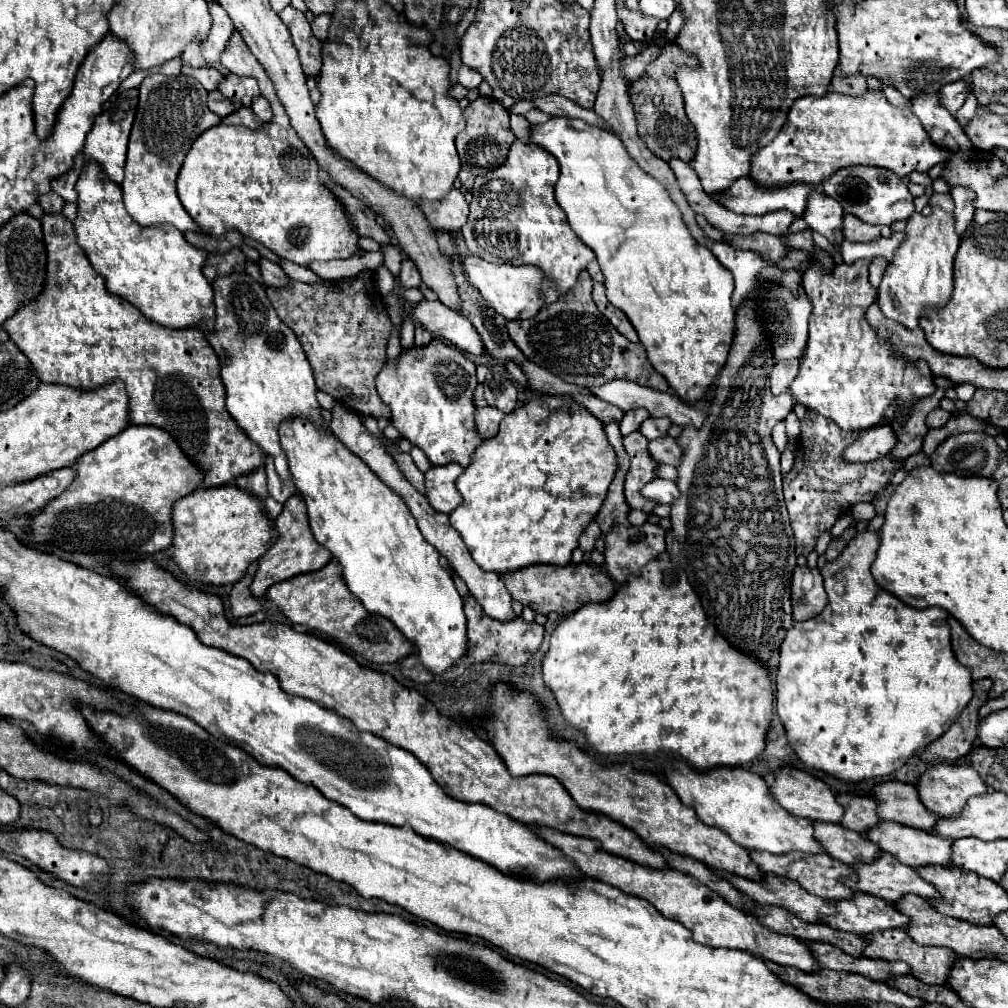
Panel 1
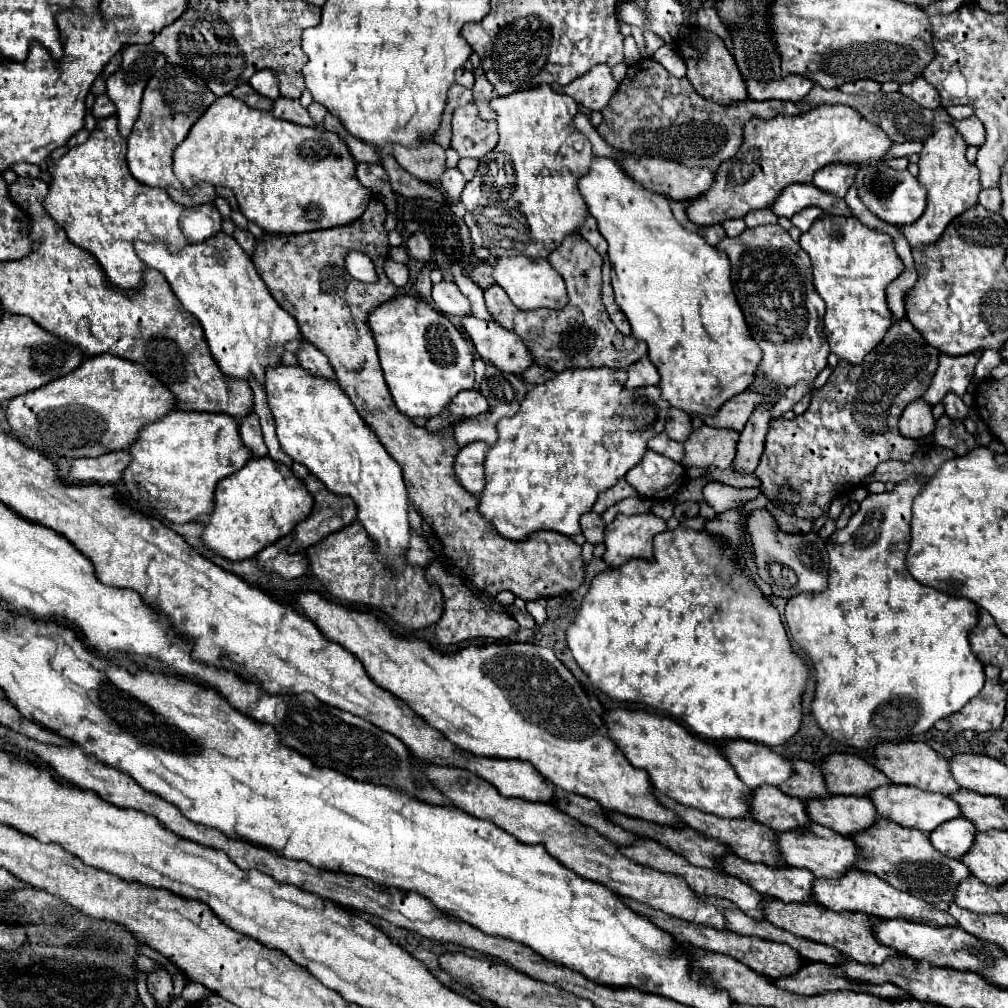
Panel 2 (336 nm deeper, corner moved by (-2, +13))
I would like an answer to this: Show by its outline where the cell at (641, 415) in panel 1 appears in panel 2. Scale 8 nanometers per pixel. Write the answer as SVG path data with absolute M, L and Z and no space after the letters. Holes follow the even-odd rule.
M644 356L642 360L634 362L628 368L628 382L626 388L638 388L638 386L652 386L660 382L660 374L656 372L652 360L648 356Z

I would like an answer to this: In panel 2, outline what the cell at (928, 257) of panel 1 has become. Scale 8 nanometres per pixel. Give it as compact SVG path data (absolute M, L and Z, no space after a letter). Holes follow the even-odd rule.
M944 108L934 110L934 136L924 142L924 148L920 152L920 174L918 180L920 184L928 190L928 206L926 212L916 220L914 224L902 226L902 234L910 242L912 248L922 248L930 242L936 242L944 228L964 210L972 208L978 202L978 192L982 190L980 186L980 172L976 164L968 162L966 158L966 148L968 144L958 136L958 130L952 126L952 116Z

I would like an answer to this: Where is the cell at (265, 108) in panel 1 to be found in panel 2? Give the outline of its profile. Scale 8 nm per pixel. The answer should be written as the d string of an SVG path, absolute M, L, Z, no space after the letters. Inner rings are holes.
M262 70L262 72L256 72L252 78L250 78L250 84L252 84L252 88L258 92L258 94L262 94L262 96L268 96L268 98L272 98L272 100L276 100L278 96L280 96L280 92L278 92L278 78L276 78L276 74L274 72L270 72L270 70Z

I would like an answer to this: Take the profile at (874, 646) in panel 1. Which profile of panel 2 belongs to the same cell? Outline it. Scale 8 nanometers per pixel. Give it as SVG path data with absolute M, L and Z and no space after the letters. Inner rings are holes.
M910 476L908 480L896 484L896 488L892 492L882 492L882 494L868 494L862 502L858 512L850 518L850 522L846 524L846 528L836 530L828 542L828 556L830 556L830 570L828 570L828 588L824 592L818 594L798 594L794 598L788 600L786 604L786 622L792 634L792 640L796 642L796 646L802 650L802 654L812 662L814 670L816 670L816 698L812 704L812 712L820 724L820 728L848 744L854 748L864 748L866 744L870 744L872 740L882 740L882 742L896 742L896 740L904 740L910 736L918 736L928 732L940 718L948 718L950 714L962 710L964 704L968 704L974 696L978 696L978 692L984 686L984 666L982 662L972 654L968 636L972 632L972 628L978 622L978 606L974 602L970 602L968 598L952 598L936 588L924 586L920 582L916 582L908 568L906 568L906 552L910 548L910 520L912 520L912 502L916 498L916 494L922 490L924 482L918 476Z

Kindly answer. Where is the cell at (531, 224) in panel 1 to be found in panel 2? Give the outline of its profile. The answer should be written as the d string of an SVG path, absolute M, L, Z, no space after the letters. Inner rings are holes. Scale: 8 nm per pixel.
M542 86L528 88L526 92L512 92L510 96L496 96L490 102L490 110L496 112L500 140L496 148L480 160L476 176L472 182L466 182L460 198L466 206L464 220L470 228L472 242L488 248L492 256L548 258L564 236L576 232L584 224L588 214L586 202L578 190L578 180L590 170L594 156L588 138L574 126L578 104L568 96L552 92L550 86Z

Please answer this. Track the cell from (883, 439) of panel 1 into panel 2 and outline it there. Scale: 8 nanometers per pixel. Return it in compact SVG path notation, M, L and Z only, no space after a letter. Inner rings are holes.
M922 398L910 402L900 418L900 432L906 438L922 438L934 432L936 420L932 416L932 406L928 406Z

